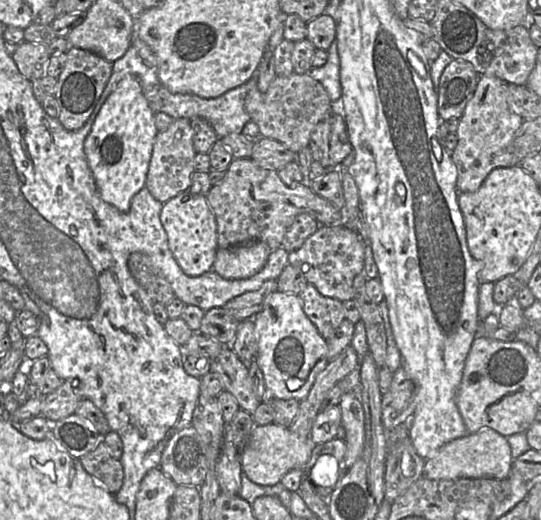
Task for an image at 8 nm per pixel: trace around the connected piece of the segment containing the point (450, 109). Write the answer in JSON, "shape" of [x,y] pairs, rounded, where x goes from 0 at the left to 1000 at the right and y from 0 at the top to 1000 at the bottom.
{"shape":[[[835,115],[819,137],[808,177],[810,219],[815,231],[850,229],[872,188],[885,146],[874,125]]]}

